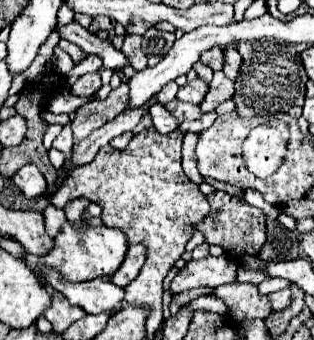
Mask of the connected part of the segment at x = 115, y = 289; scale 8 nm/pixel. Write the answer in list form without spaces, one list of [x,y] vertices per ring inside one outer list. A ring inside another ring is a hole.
[[[42,269],[48,283],[66,295],[72,305],[80,305],[86,313],[110,313],[124,301],[124,289],[106,279],[92,279],[84,283],[68,283],[54,269]]]

